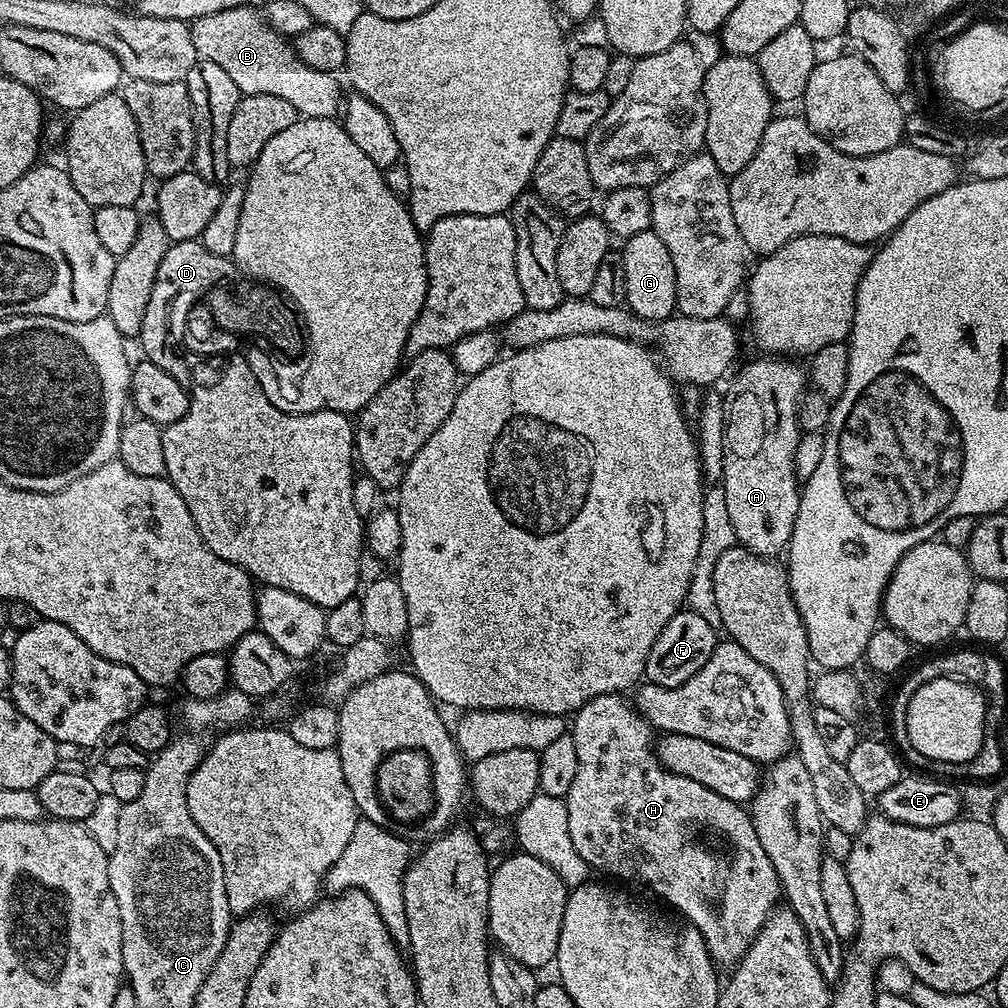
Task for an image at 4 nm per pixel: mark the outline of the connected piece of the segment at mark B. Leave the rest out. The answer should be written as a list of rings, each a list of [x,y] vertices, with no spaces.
[[[251,6],[218,10],[218,14],[203,16],[191,21],[190,25],[199,59],[218,62],[218,66],[234,78],[234,86],[238,86],[241,94],[274,94],[274,98],[290,102],[297,117],[309,120],[331,120],[341,111],[342,95],[337,77],[331,72],[306,66],[295,47]]]

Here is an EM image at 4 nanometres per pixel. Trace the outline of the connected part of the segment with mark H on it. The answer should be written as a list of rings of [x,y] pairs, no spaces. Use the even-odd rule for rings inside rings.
[[[614,692],[602,694],[598,698],[590,698],[590,702],[582,705],[570,720],[570,735],[574,738],[574,750],[578,754],[578,770],[574,773],[574,783],[570,785],[566,797],[570,839],[574,841],[574,850],[578,850],[578,854],[582,854],[582,858],[588,863],[589,869],[593,873],[601,872],[604,876],[613,876],[614,879],[625,880],[628,884],[637,884],[640,888],[649,888],[658,899],[665,900],[672,908],[677,908],[684,915],[681,917],[687,923],[695,926],[702,934],[712,963],[721,969],[728,967],[731,969],[733,966],[739,965],[740,961],[744,959],[752,940],[759,934],[766,918],[772,913],[773,908],[781,903],[780,879],[774,870],[774,862],[770,862],[770,858],[766,858],[766,850],[762,850],[762,842],[758,842],[754,822],[745,805],[730,802],[730,798],[722,798],[722,794],[714,794],[714,790],[706,790],[706,786],[702,786],[698,782],[690,782],[690,778],[674,774],[661,766],[654,747],[652,725],[643,720],[635,707],[629,701],[627,704],[624,699],[623,695]],[[695,828],[709,828],[710,831],[717,832],[732,847],[732,853],[729,854],[728,860],[719,860],[710,849],[703,848],[698,841],[688,840],[688,835]]]

